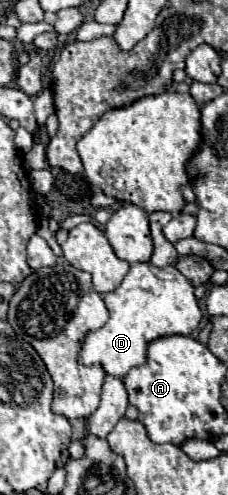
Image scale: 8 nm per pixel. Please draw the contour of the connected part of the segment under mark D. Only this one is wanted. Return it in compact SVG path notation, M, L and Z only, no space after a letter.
M132 263L120 287L106 293L104 301L110 319L98 331L86 335L80 361L84 365L102 363L104 371L116 377L124 377L132 367L146 361L150 341L164 335L190 335L202 319L194 285L174 265L154 267L152 263Z

